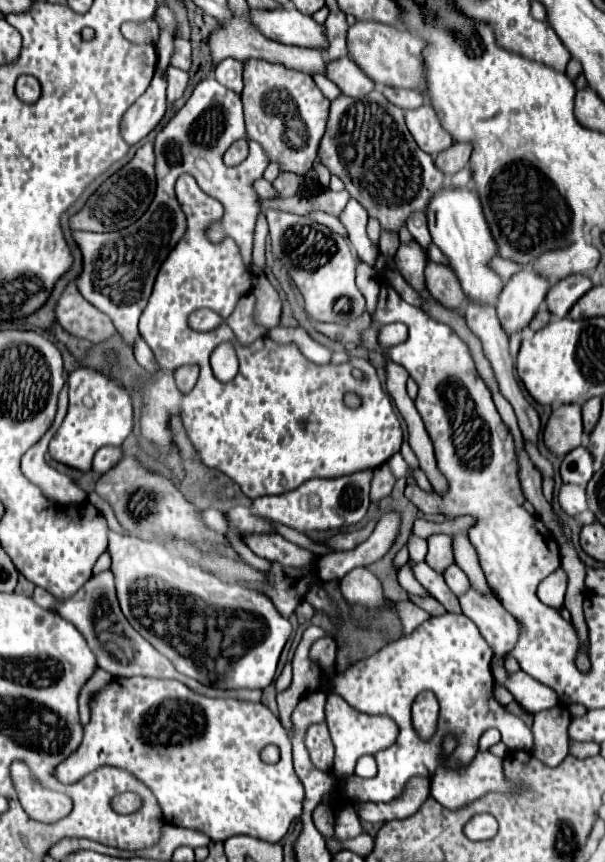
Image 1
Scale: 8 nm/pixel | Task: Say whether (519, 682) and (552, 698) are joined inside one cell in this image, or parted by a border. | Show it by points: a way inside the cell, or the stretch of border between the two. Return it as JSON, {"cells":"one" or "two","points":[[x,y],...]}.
{"cells":"one","points":[[535,690]]}

